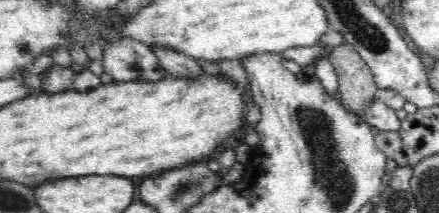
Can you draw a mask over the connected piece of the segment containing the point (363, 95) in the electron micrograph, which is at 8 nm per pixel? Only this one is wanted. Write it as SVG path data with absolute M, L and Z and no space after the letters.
M346 42L331 47L328 56L338 74L340 102L351 113L363 114L378 89L370 66Z

